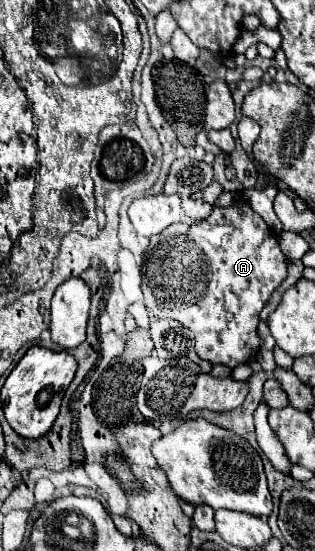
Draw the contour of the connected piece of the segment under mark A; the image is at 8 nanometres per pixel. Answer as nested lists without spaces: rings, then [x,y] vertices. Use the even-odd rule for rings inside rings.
[[[235,201],[229,207],[215,205],[211,215],[199,225],[175,223],[159,235],[151,237],[151,243],[143,255],[141,277],[147,311],[157,319],[175,319],[183,327],[191,329],[195,335],[195,351],[201,359],[233,369],[251,361],[251,357],[259,353],[259,313],[267,305],[271,293],[285,281],[287,257],[281,251],[273,229],[249,207],[249,203]],[[193,249],[203,249],[199,251],[203,257],[193,257]],[[183,257],[189,257],[189,267],[183,266]]]

